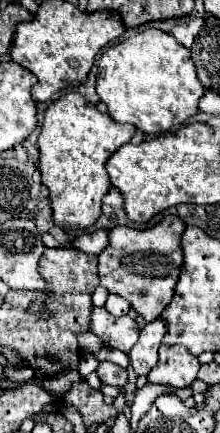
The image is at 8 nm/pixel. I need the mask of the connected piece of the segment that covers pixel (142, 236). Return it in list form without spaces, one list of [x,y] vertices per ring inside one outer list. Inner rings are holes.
[[[168,215],[158,225],[150,229],[142,229],[142,231],[132,229],[132,227],[114,227],[110,231],[110,245],[98,257],[100,259],[100,265],[98,265],[100,285],[104,285],[110,293],[118,293],[120,297],[124,297],[132,307],[136,307],[136,313],[144,315],[146,323],[156,319],[166,309],[166,305],[170,303],[174,295],[174,287],[178,283],[182,263],[184,263],[184,251],[180,243],[180,235],[184,229],[186,229],[186,223],[182,223],[178,215]]]

